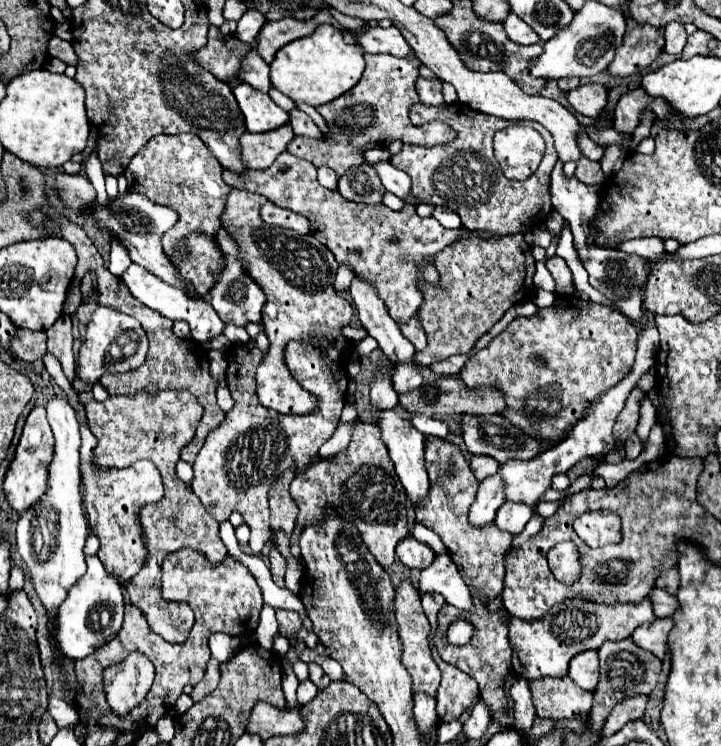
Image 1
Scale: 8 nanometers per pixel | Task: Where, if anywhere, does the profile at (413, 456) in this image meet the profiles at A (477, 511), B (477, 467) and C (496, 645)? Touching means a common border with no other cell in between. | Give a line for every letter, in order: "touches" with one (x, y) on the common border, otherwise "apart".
A: apart
B: apart
C: touches (428, 474)

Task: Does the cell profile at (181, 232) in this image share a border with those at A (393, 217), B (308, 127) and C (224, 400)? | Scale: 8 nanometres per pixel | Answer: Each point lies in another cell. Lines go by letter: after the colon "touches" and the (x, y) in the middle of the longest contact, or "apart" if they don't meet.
A: touches (225, 180)
B: apart
C: apart

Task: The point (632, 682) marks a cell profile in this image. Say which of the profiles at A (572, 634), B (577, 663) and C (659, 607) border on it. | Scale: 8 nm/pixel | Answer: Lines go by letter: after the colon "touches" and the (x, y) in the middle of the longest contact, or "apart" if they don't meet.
A: touches (613, 640)
B: touches (599, 670)
C: apart

